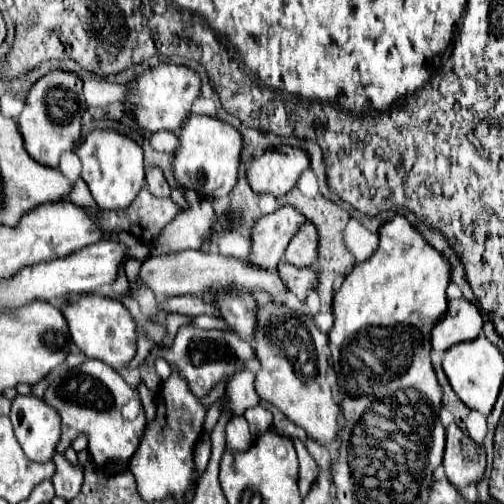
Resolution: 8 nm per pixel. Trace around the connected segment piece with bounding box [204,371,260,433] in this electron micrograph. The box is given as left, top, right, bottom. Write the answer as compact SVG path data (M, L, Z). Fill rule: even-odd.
M242 371L242 373L234 375L226 385L224 395L208 409L204 422L204 432L212 432L212 427L220 419L222 411L228 411L230 415L244 415L246 409L250 409L258 403L260 403L260 395L254 389L254 373Z

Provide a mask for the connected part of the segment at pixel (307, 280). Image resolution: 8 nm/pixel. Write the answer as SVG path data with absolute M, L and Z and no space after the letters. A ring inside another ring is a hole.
M280 263L278 273L284 277L284 283L288 285L288 291L292 291L300 301L304 301L308 291L318 285L318 273L312 267L296 269L294 265Z

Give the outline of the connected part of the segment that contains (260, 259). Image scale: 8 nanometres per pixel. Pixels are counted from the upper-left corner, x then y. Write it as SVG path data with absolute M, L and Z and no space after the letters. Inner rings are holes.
M282 205L274 213L260 217L260 221L256 221L252 229L254 247L250 261L256 261L256 265L260 267L276 269L276 265L284 257L290 239L306 221L308 219L292 205Z

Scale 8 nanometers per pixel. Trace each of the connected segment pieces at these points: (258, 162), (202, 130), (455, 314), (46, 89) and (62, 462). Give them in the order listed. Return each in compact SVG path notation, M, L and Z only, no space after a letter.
M280 145L276 149L268 149L262 155L258 155L252 165L248 167L248 183L256 193L270 193L276 197L286 195L292 191L300 179L300 175L310 167L310 155L300 147Z
M190 115L184 129L178 131L180 145L174 153L174 175L182 189L192 189L200 197L226 197L238 181L242 135L222 119L208 115Z
M452 299L446 317L432 329L432 349L448 351L460 341L470 341L482 331L482 315L478 307L466 299Z
M54 69L38 79L28 97L24 111L18 117L18 129L24 137L26 151L42 165L58 167L60 155L72 149L80 137L80 119L86 109L86 101L82 95L82 79L74 71Z
M56 453L53 457L54 465L56 465L56 473L52 475L52 483L56 489L56 495L70 501L74 499L80 489L82 489L82 481L84 481L84 473L78 465L72 465L64 455Z

